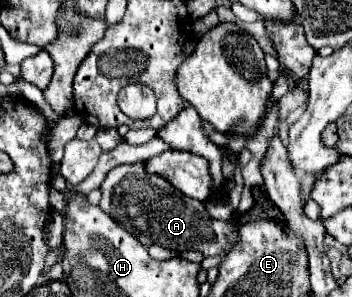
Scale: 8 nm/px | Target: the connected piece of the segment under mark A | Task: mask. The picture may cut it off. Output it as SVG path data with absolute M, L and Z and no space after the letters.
M142 162L112 168L100 190L100 208L146 248L158 244L176 252L192 248L204 256L218 256L230 252L240 242L238 228L232 222L210 218L202 202L176 192L162 176L146 174Z

